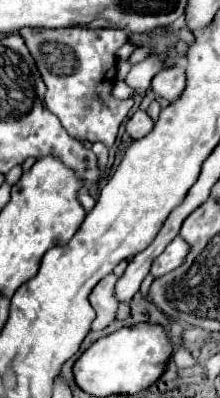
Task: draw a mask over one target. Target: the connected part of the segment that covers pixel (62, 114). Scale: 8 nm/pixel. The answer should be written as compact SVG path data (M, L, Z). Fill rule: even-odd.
M23 27L19 35L25 39L37 69L47 85L45 105L57 115L61 125L71 137L87 139L91 143L101 141L107 147L115 143L119 125L133 107L133 99L119 101L111 95L115 79L115 53L129 33L121 29L87 29L87 27Z

